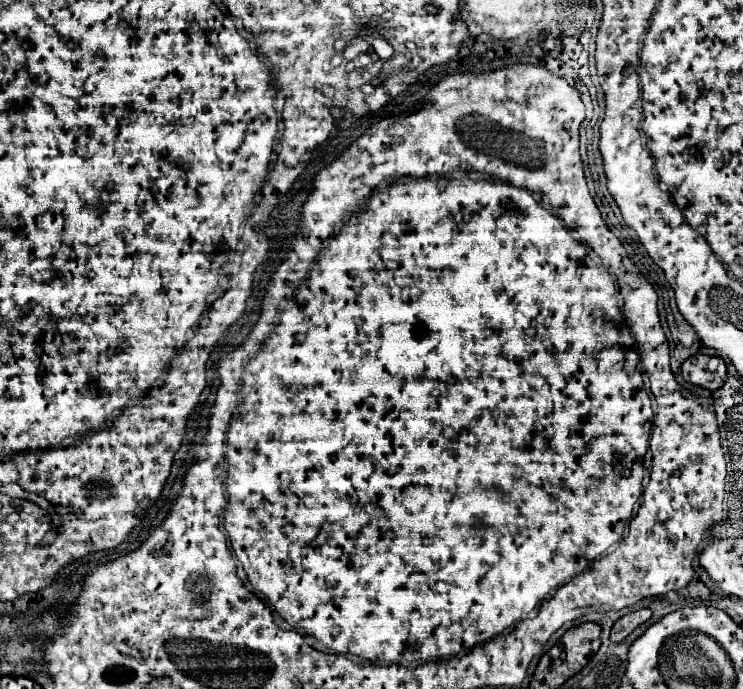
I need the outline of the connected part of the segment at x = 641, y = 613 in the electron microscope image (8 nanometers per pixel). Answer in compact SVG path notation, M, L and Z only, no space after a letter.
M639 609L639 611L633 611L629 615L623 615L619 621L615 621L615 625L611 629L611 641L615 641L615 643L623 641L631 631L635 631L639 625L647 623L649 619L651 619L649 609Z

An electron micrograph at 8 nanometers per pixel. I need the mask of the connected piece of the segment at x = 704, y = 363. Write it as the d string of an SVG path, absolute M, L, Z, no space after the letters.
M695 353L681 365L681 375L687 383L713 391L713 389L723 387L727 369L725 369L725 361L721 357Z

